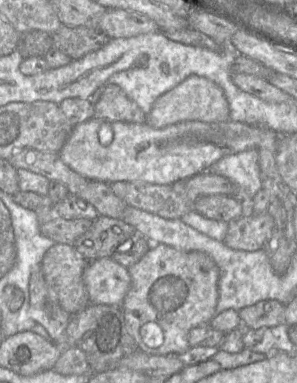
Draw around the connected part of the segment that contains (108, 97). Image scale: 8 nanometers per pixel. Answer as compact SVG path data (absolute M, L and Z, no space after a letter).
M110 84L94 104L93 118L138 124L145 123L146 114L119 86Z

